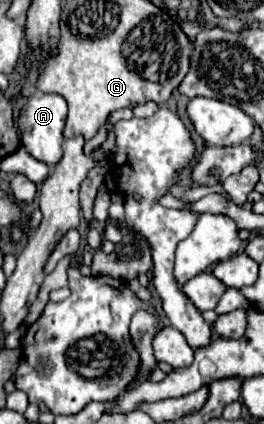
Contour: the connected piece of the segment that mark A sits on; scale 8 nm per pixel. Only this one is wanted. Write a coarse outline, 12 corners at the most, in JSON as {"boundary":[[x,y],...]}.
{"boundary":[[26,98],[18,128],[26,152],[56,166],[66,100]]}

